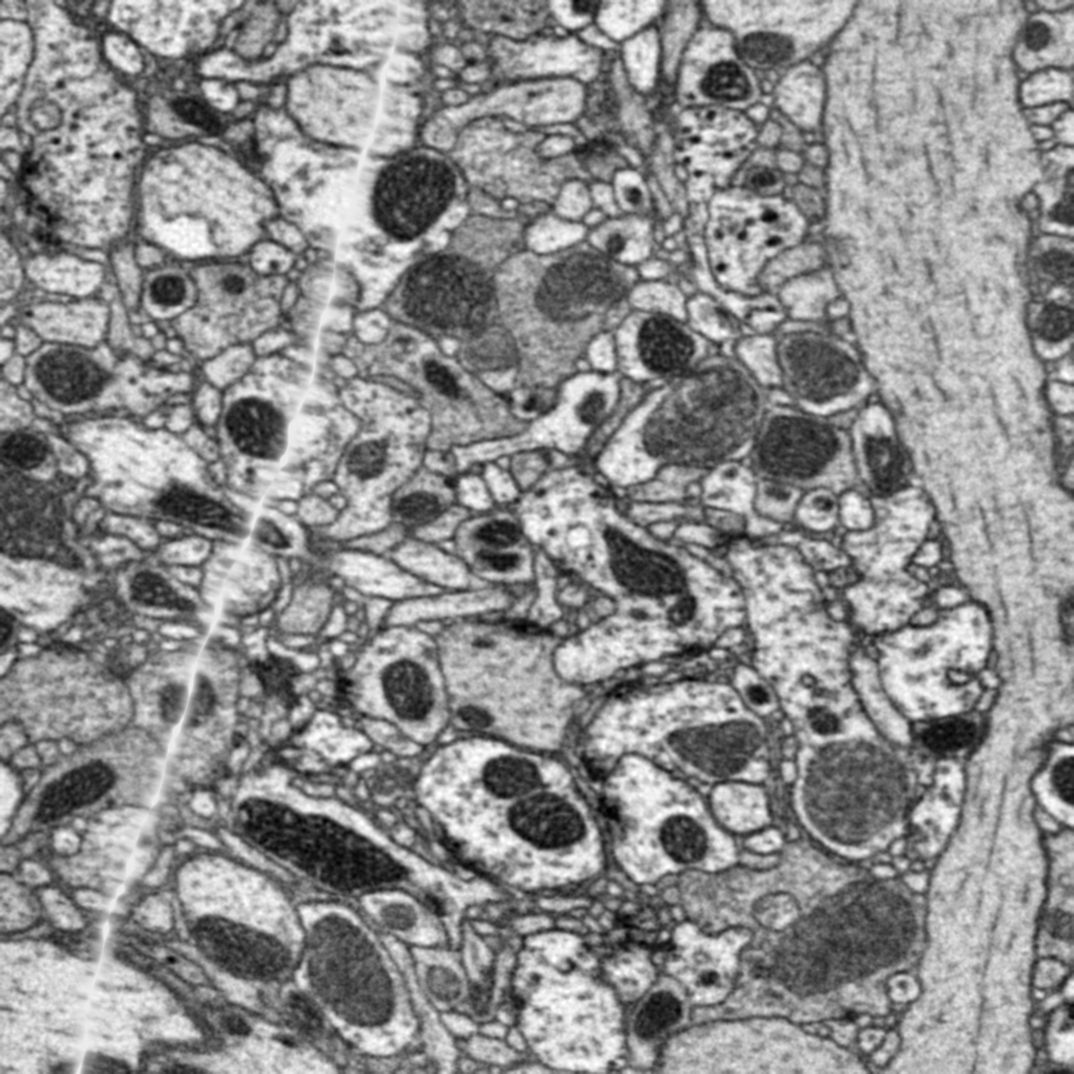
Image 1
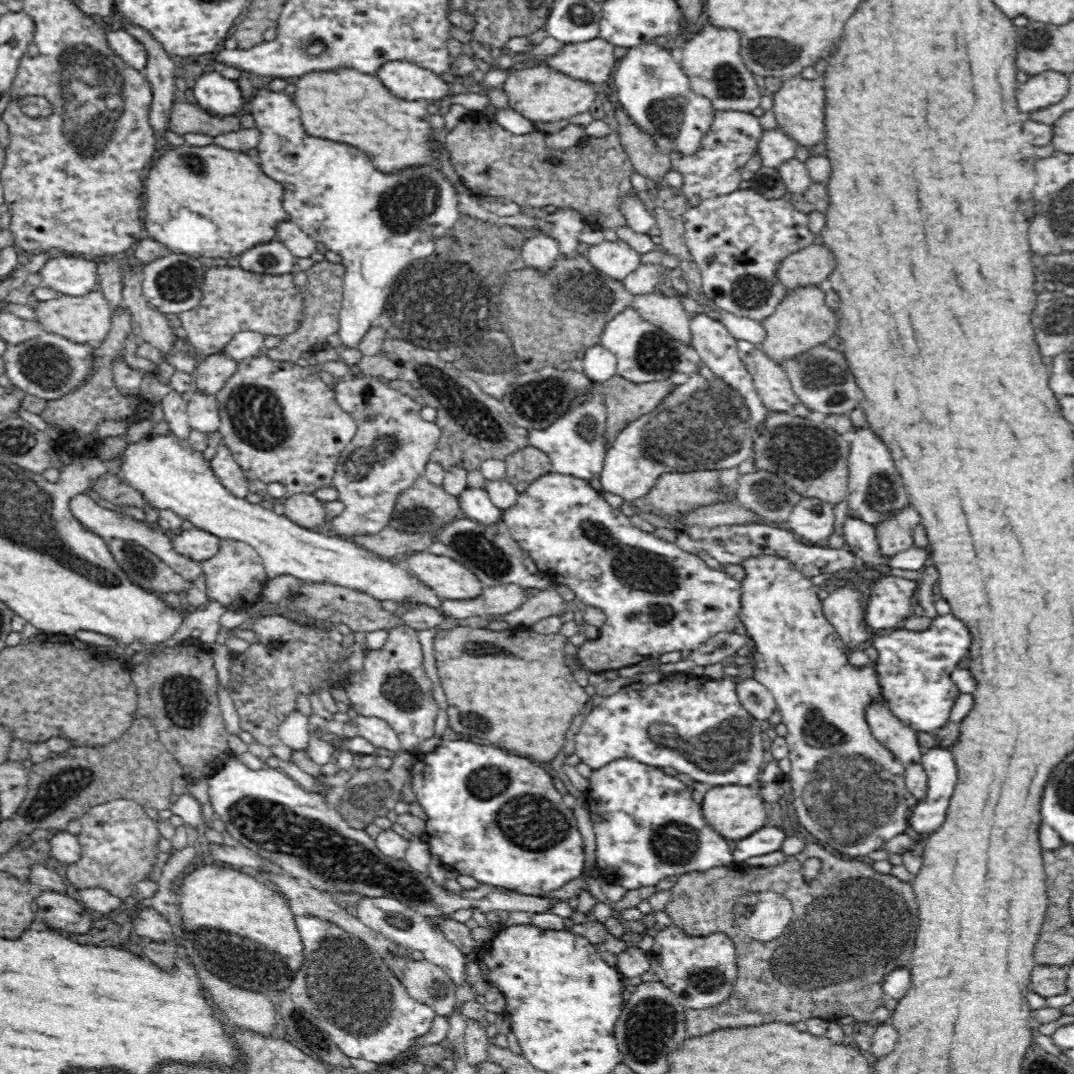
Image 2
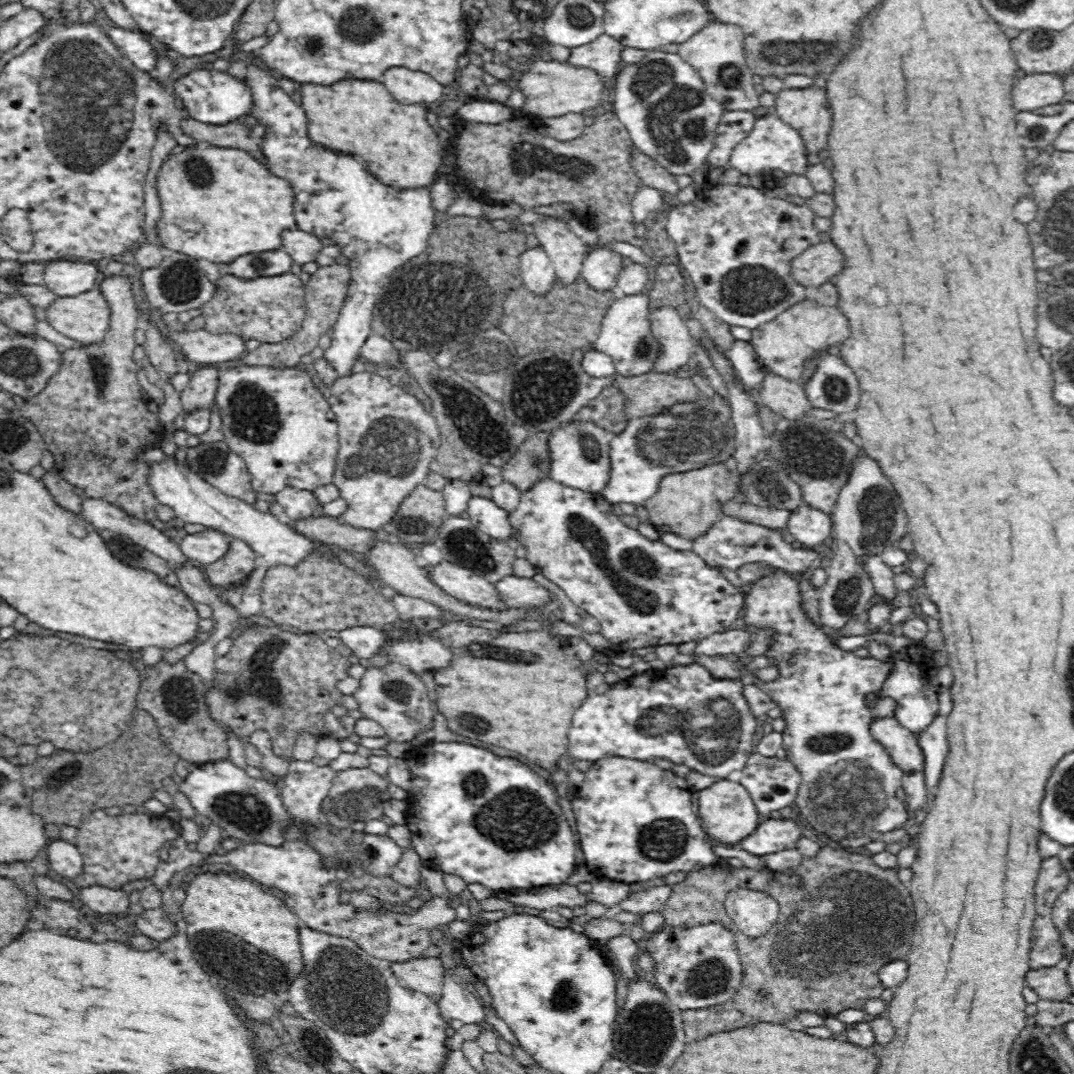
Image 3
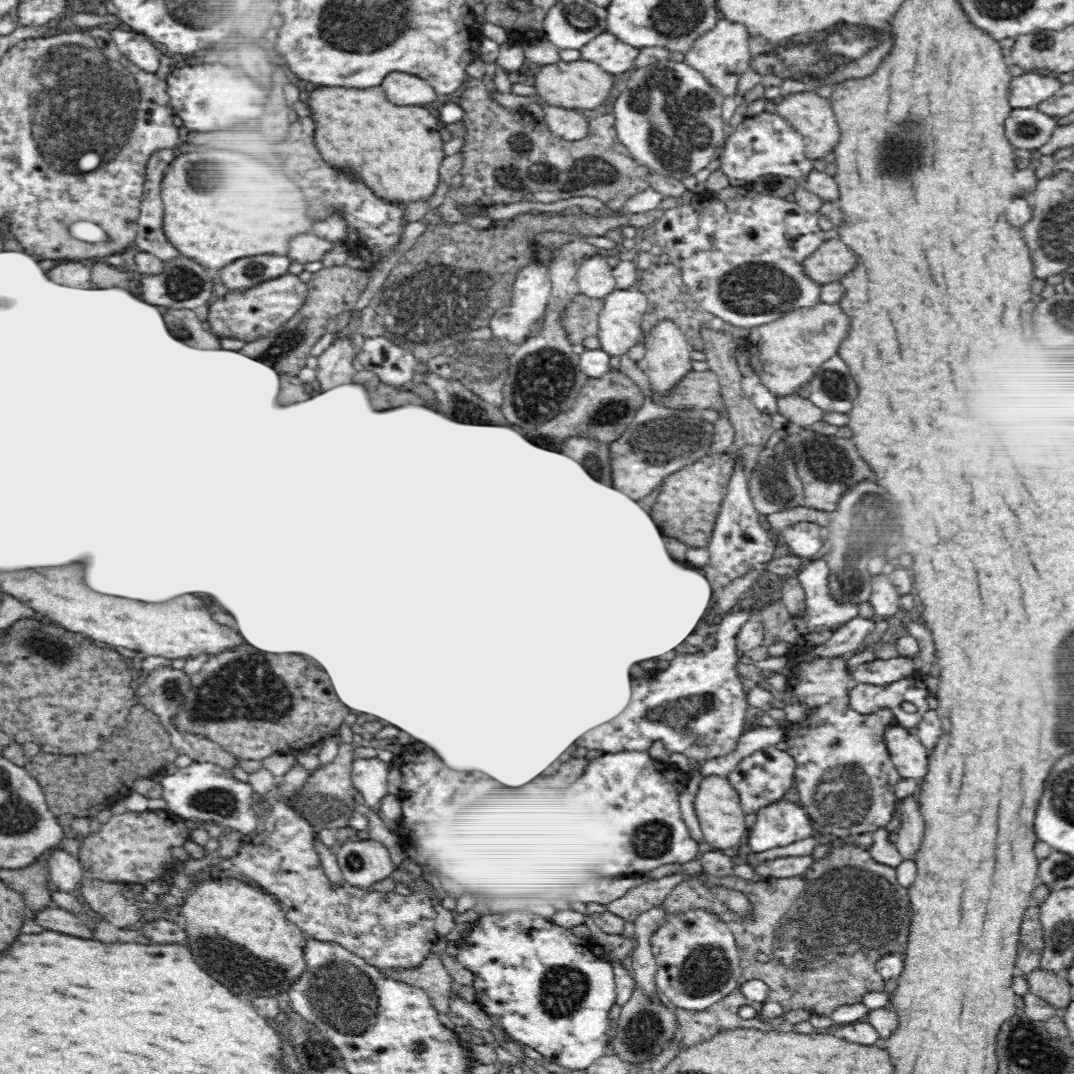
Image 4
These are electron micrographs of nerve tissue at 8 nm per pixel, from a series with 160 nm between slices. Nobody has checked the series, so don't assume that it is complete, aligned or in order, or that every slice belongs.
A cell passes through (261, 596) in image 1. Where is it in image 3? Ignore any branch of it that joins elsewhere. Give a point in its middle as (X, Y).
(237, 565)

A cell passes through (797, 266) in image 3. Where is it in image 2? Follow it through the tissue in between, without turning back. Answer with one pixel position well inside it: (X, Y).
(812, 266)

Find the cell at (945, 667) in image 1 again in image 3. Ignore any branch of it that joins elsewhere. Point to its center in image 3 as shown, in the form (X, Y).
(915, 687)

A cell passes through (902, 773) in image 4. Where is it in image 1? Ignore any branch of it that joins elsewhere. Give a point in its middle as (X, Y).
(867, 681)

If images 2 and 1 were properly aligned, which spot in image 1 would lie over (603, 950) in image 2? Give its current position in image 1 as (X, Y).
(605, 945)

